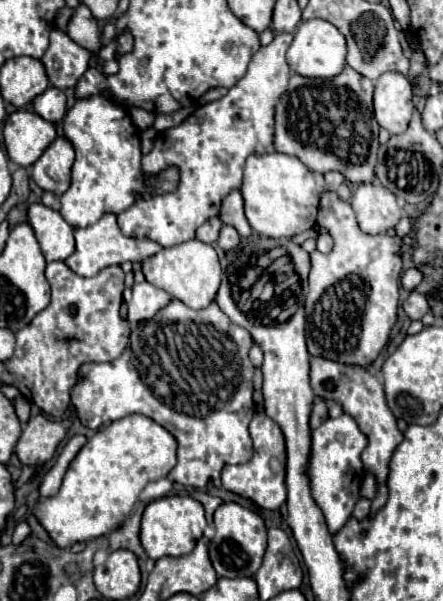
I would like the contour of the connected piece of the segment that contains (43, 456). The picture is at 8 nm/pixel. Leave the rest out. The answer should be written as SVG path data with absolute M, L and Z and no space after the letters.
M35 415L29 419L17 443L17 457L23 465L43 465L55 455L59 441L65 437L69 429L69 421L57 423L49 421L45 415Z

